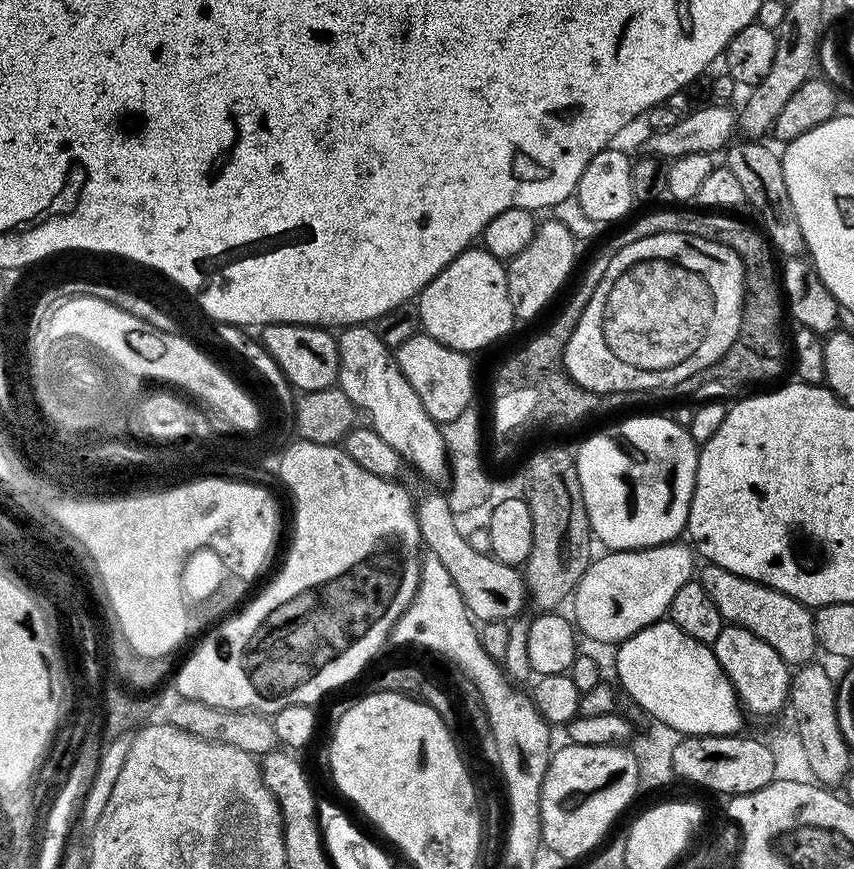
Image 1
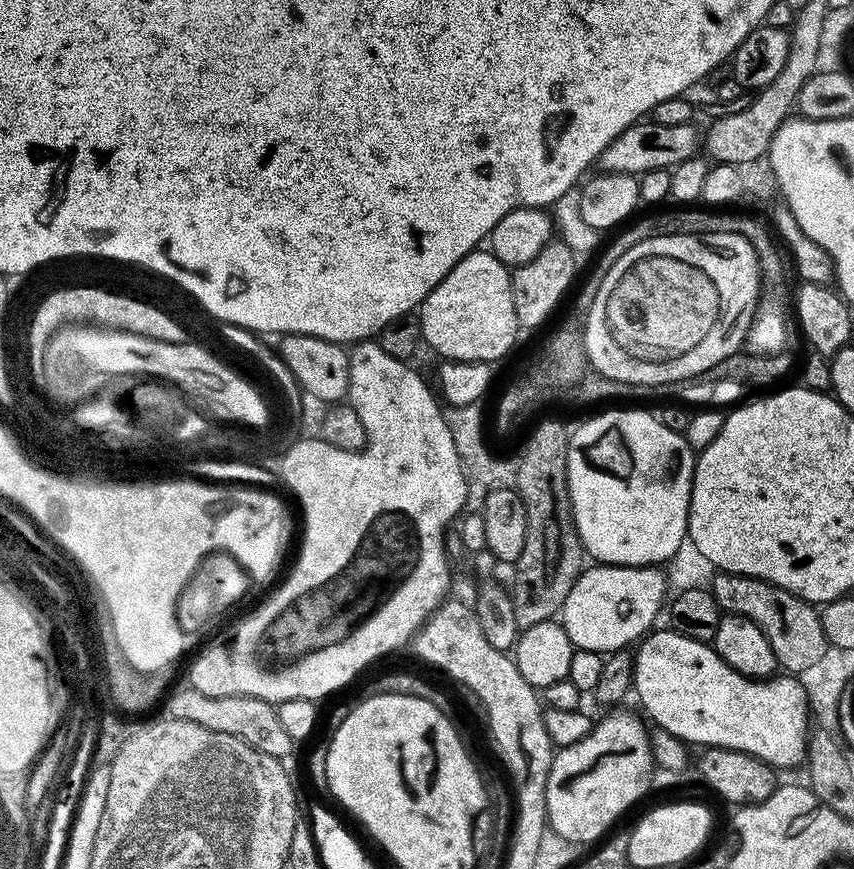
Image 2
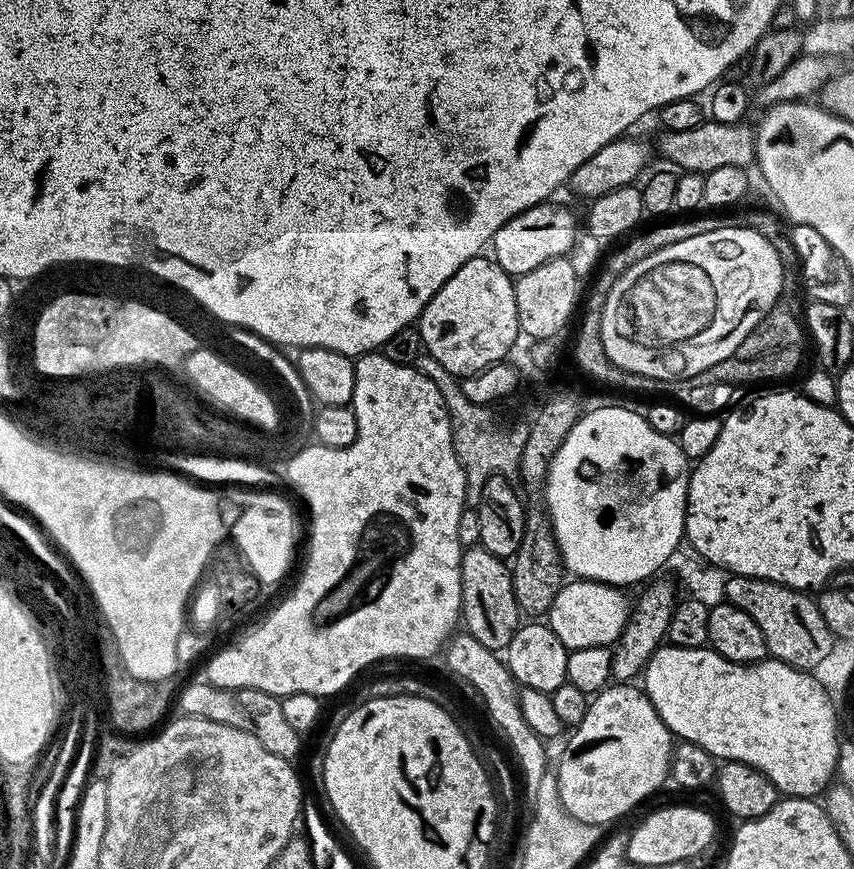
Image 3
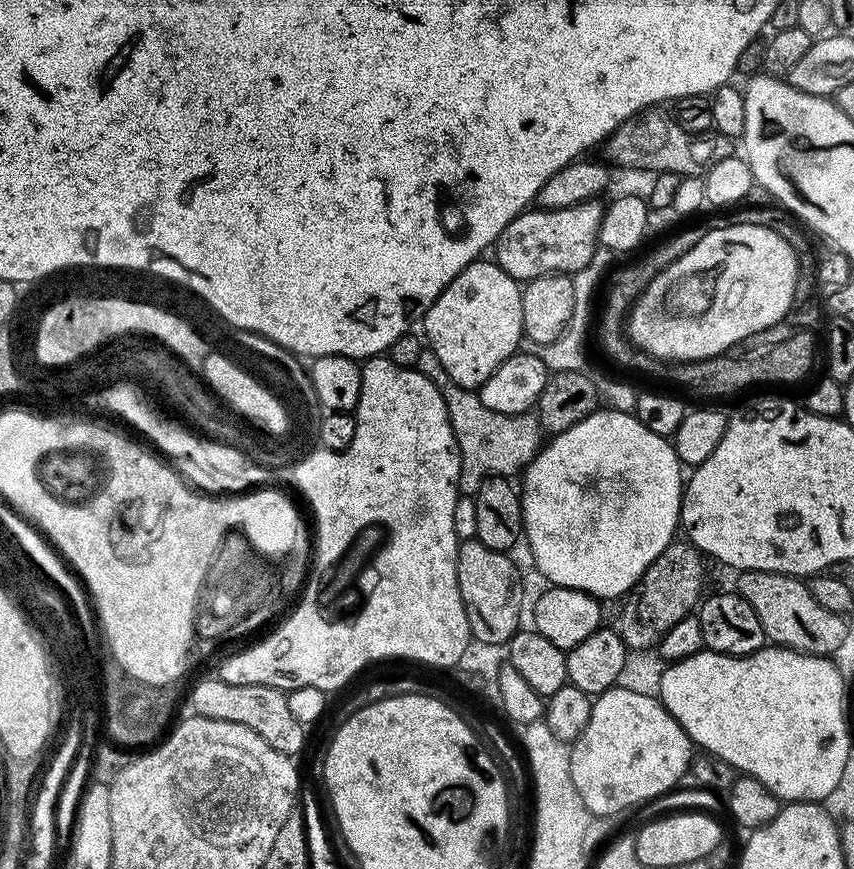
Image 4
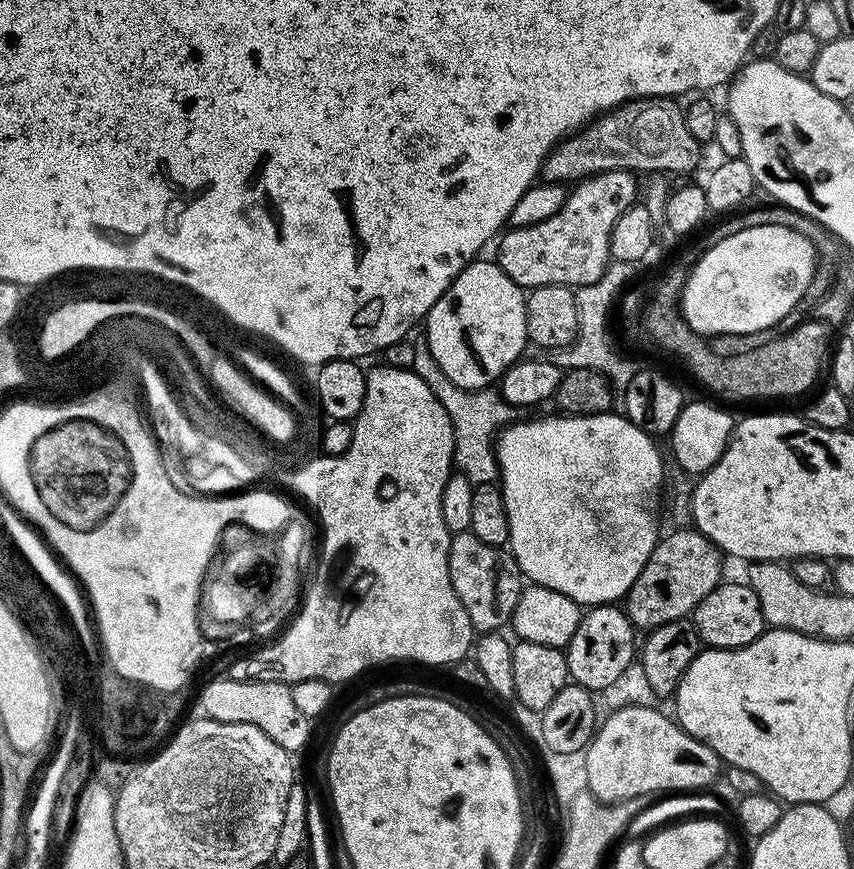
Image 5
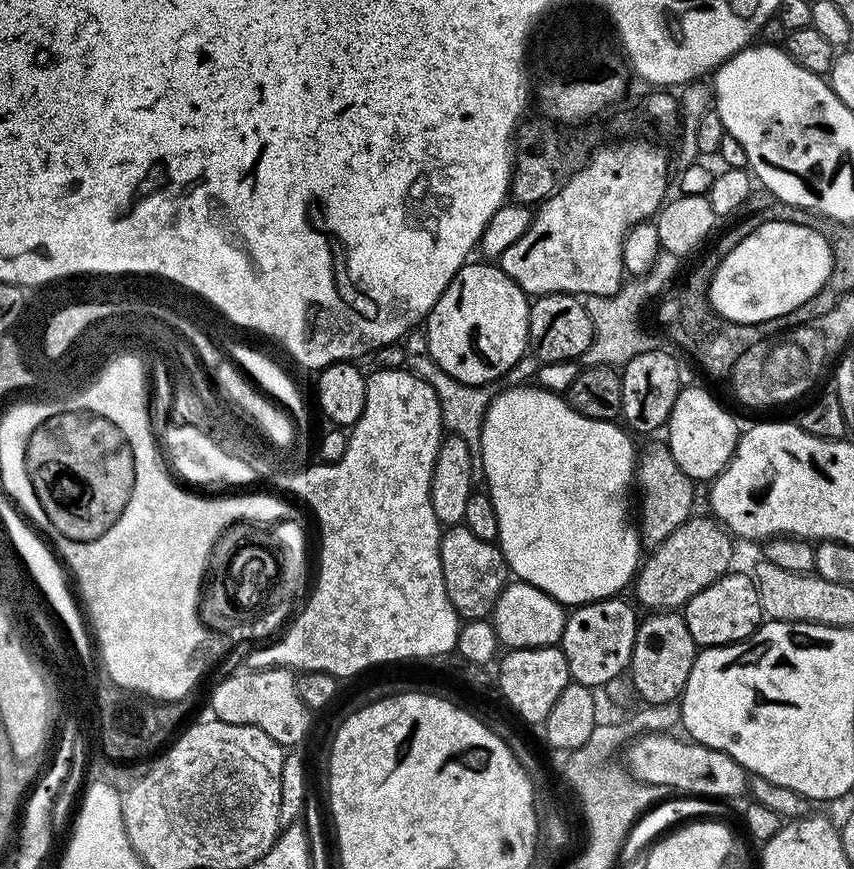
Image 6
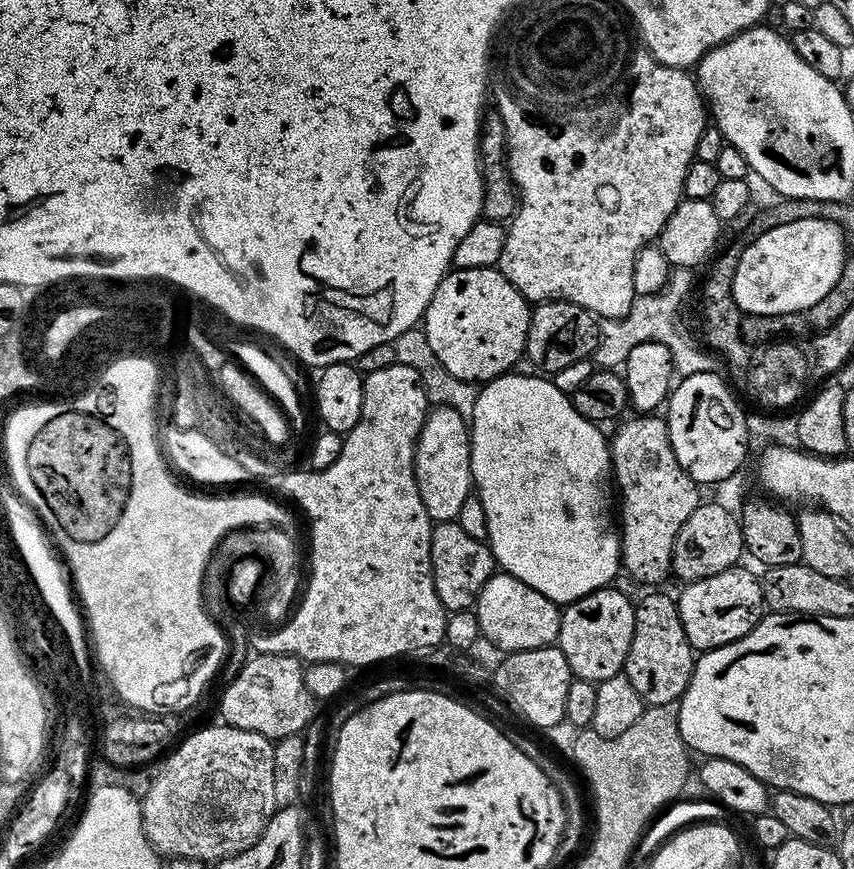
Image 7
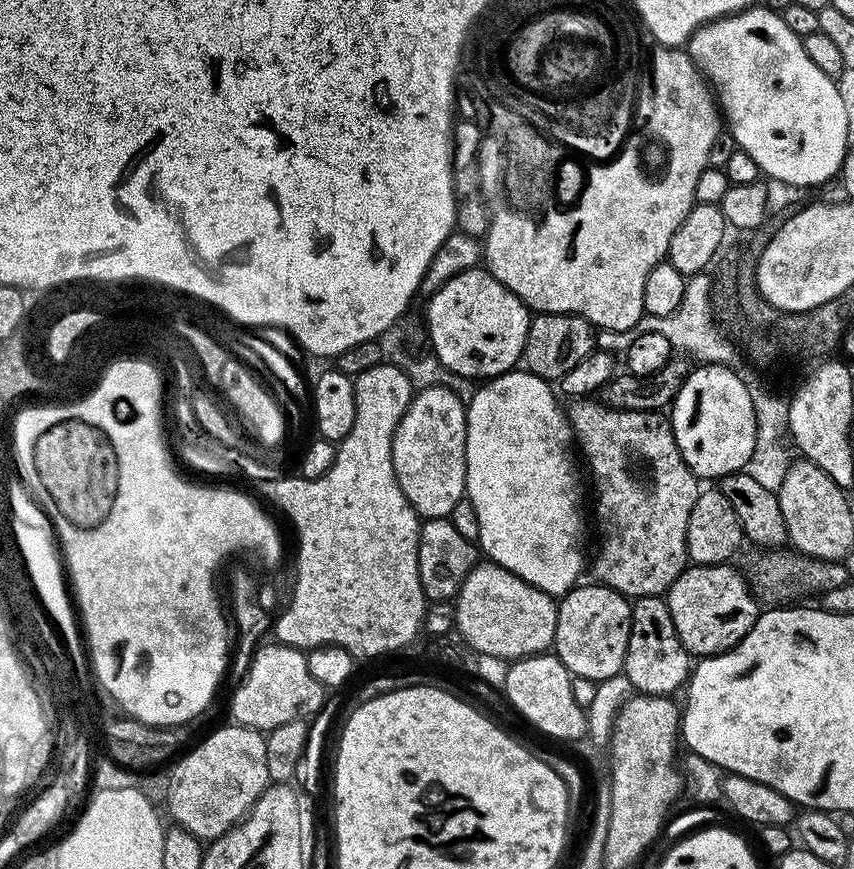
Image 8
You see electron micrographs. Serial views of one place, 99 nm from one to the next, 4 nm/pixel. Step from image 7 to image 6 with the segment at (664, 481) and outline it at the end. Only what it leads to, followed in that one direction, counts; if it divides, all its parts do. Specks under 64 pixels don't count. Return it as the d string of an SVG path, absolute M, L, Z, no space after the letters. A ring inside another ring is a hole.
M667 443L648 444L639 453L636 461L635 483L640 484L638 500L638 527L643 543L648 546L661 544L678 526L682 526L693 515L692 503L696 500L697 485L674 462Z

